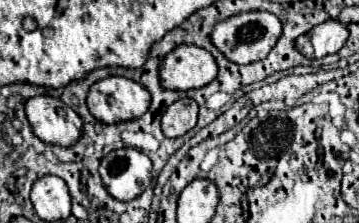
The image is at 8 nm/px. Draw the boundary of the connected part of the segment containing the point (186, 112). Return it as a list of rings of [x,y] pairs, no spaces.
[[[183,97],[173,105],[169,105],[161,117],[161,129],[165,137],[173,139],[173,137],[185,135],[189,129],[195,127],[197,113],[199,113],[199,105],[195,99],[189,99],[189,97]]]

